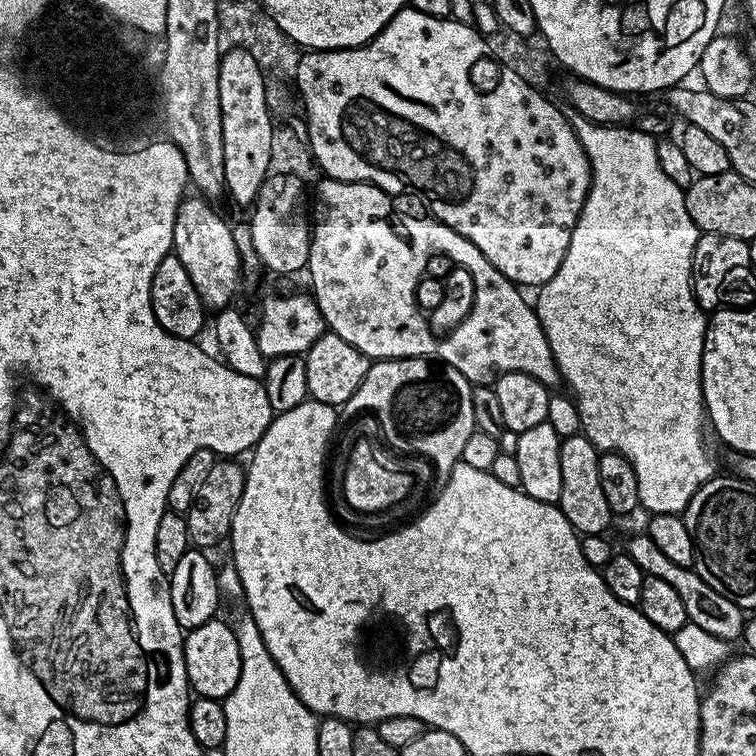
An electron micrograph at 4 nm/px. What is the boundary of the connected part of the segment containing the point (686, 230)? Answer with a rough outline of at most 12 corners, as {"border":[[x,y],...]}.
{"border":[[567,113],[592,185],[534,307],[596,451],[683,513],[709,317],[685,189]]}

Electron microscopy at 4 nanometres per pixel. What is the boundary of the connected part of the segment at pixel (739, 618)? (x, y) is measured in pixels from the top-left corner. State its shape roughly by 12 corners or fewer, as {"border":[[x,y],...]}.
{"border":[[654,538],[626,551],[645,577],[674,586],[688,622],[729,642],[743,637],[745,609],[670,562]]}

